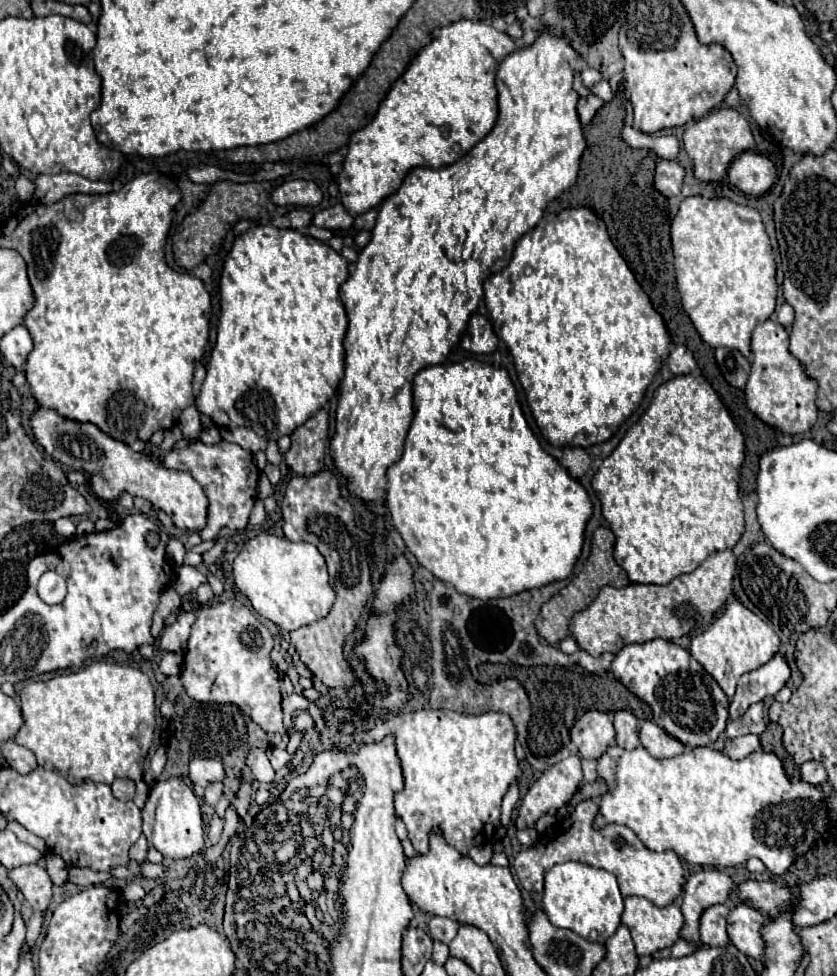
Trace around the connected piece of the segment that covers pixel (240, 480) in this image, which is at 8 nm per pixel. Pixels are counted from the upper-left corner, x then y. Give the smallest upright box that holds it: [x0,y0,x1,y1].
[162,441,260,541]

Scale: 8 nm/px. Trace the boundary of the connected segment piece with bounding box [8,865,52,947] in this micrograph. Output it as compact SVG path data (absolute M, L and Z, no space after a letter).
M20 865L16 869L10 869L8 877L14 881L14 885L22 891L22 895L34 909L34 915L26 927L26 945L32 947L36 937L40 935L40 927L42 927L44 915L50 905L52 881L50 881L46 869L42 869L38 865Z

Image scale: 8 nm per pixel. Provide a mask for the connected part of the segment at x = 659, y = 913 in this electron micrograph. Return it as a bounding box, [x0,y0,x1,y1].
[622,897,684,957]

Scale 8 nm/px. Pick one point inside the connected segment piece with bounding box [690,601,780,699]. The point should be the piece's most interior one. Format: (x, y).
(737, 642)

